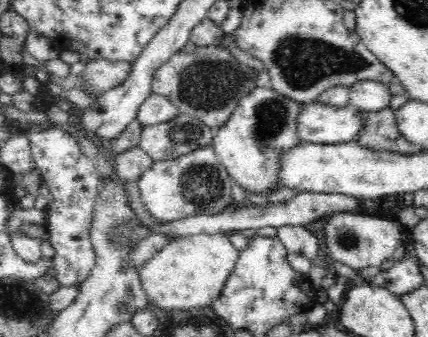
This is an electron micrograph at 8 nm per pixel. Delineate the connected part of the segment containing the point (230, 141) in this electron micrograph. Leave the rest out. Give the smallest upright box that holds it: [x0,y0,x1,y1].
[212,88,302,194]

